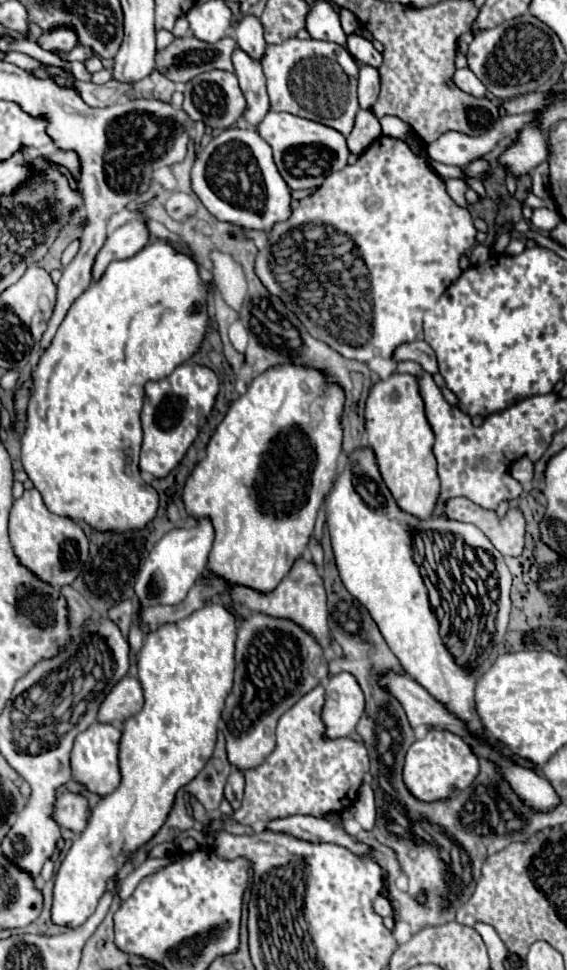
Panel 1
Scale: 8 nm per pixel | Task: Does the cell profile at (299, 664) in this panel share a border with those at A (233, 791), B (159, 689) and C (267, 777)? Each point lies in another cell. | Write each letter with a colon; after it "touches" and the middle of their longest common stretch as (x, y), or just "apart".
A: touches (237, 769)
B: touches (233, 676)
C: touches (276, 725)

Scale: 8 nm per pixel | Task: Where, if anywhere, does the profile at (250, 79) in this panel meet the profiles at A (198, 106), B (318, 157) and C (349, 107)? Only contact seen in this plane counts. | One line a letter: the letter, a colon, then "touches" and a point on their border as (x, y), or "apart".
A: touches (241, 92)
B: touches (264, 117)
C: touches (265, 85)

